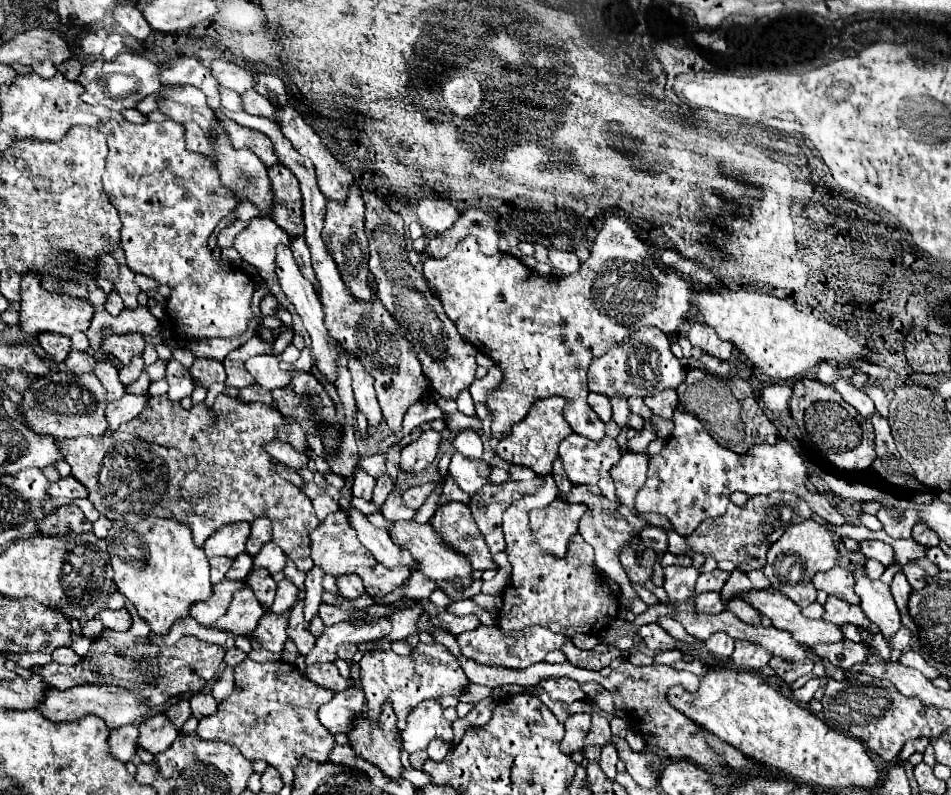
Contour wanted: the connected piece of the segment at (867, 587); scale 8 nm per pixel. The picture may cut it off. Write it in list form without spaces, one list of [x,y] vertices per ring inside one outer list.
[[[858,568],[854,572],[856,578],[856,594],[860,596],[860,606],[868,620],[878,624],[884,638],[892,638],[900,630],[900,612],[890,594],[890,586],[880,580],[870,580],[864,576],[864,570]]]

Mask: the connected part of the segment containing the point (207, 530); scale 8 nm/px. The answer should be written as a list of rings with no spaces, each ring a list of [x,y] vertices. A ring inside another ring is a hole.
[[[224,394],[218,396],[218,414],[218,424],[210,428],[210,410],[206,404],[184,410],[180,402],[172,402],[168,396],[156,396],[148,400],[140,416],[122,424],[116,432],[60,440],[60,446],[66,462],[72,466],[72,476],[88,488],[88,500],[108,520],[136,524],[146,516],[178,518],[178,522],[190,526],[194,544],[200,548],[212,532],[230,522],[254,522],[266,516],[272,520],[272,542],[278,544],[302,572],[308,572],[314,566],[310,560],[310,532],[320,520],[314,514],[312,500],[274,470],[274,458],[264,448],[276,440],[276,428],[284,424],[284,416],[264,402],[244,404]]]

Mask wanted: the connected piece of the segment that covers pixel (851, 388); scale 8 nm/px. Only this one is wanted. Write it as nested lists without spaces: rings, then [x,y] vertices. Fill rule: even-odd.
[[[838,380],[838,382],[834,384],[834,388],[836,388],[836,392],[840,392],[840,396],[842,396],[848,404],[852,404],[864,418],[874,416],[874,412],[876,412],[874,402],[870,400],[870,396],[868,396],[864,390],[856,388],[854,384],[850,384],[850,382],[846,382],[846,380]]]

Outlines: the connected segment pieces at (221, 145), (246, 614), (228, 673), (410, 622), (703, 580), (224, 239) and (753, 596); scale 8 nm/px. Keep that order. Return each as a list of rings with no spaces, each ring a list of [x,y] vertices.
[[[164,86],[160,94],[164,96],[160,100],[160,112],[184,124],[186,128],[186,148],[202,156],[210,156],[210,160],[214,160],[220,172],[222,186],[230,188],[234,196],[238,196],[238,202],[250,200],[262,212],[262,216],[270,216],[274,198],[270,192],[270,178],[266,176],[268,172],[266,166],[262,164],[262,160],[258,160],[258,156],[254,156],[254,152],[246,148],[230,148],[230,140],[226,140],[226,130],[222,128],[222,124],[218,124],[218,116],[208,108],[204,92],[198,92],[198,88],[194,86],[180,86],[180,88]]]
[[[246,586],[244,590],[238,590],[234,594],[232,606],[222,616],[222,620],[218,620],[218,624],[214,624],[214,630],[226,632],[232,638],[248,636],[250,632],[254,632],[254,628],[258,626],[258,620],[262,616],[264,616],[264,610],[262,610],[260,602],[252,594],[252,590]]]
[[[226,666],[212,686],[212,696],[218,702],[222,702],[222,700],[226,700],[226,696],[230,696],[232,690],[234,690],[234,676],[232,676],[232,668]]]
[[[414,604],[412,608],[402,610],[402,612],[396,612],[396,614],[392,614],[392,616],[386,618],[386,620],[390,620],[392,626],[396,626],[396,628],[394,628],[394,630],[396,630],[396,640],[398,640],[398,636],[404,638],[404,636],[410,636],[410,634],[416,632],[416,620],[418,620],[418,616],[420,616],[422,612],[424,612],[422,606]]]
[[[714,570],[714,572],[702,572],[700,576],[698,576],[698,582],[696,582],[696,594],[688,600],[688,604],[690,606],[694,606],[694,598],[698,598],[700,594],[704,594],[704,592],[710,592],[710,590],[720,590],[724,584],[726,584],[726,580],[728,580],[728,572],[722,572],[722,570]]]
[[[242,220],[230,222],[226,228],[222,228],[222,230],[218,232],[218,236],[216,236],[218,246],[220,246],[220,248],[228,248],[228,246],[232,246],[234,236],[236,236],[238,232],[242,232],[242,228],[246,228],[246,222],[242,222]]]
[[[750,590],[744,592],[742,598],[750,602],[756,610],[760,610],[764,616],[768,616],[774,628],[790,632],[796,642],[814,646],[814,644],[832,644],[844,640],[844,632],[838,626],[828,624],[824,620],[812,620],[802,616],[800,608],[778,590],[768,590],[768,592]]]

